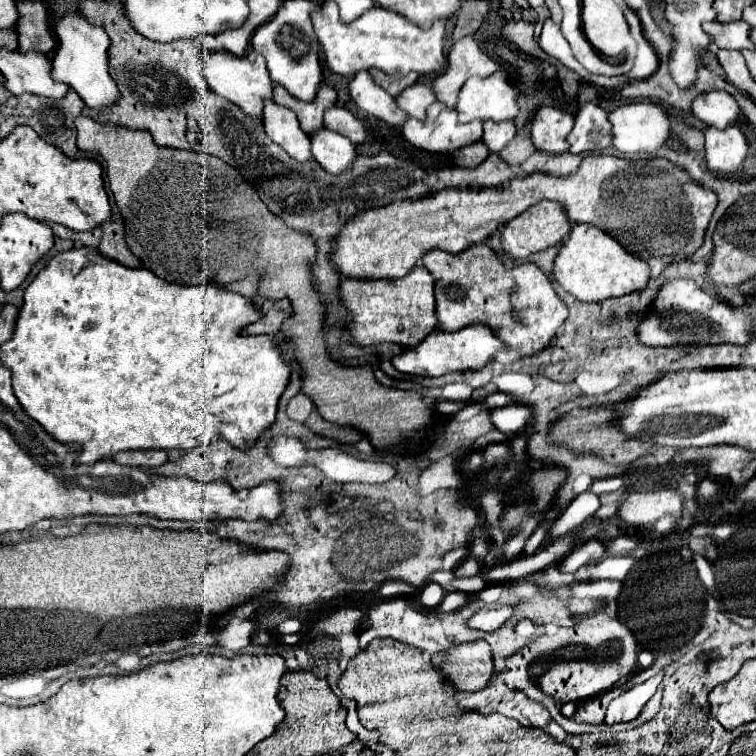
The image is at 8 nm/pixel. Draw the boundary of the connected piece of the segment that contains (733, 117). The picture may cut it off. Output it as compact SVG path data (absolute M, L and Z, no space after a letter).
M713 91L713 93L705 93L705 95L695 97L693 115L709 127L727 129L739 121L741 109L729 93Z

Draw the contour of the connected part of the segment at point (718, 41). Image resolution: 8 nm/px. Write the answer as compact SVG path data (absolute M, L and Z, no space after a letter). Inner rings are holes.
M735 21L735 23L707 23L705 31L713 37L715 47L719 49L755 49L755 43L749 39L749 25L745 21Z

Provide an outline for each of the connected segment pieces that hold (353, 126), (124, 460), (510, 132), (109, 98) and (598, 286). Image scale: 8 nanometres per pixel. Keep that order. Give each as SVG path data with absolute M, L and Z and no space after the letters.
M333 107L333 109L329 109L329 113L325 113L325 127L351 139L355 145L365 143L365 139L367 139L363 123L351 111L341 109L341 107Z
M147 449L147 451L119 451L113 455L113 461L119 465L135 465L135 467L159 467L167 461L163 449Z
M485 121L483 123L483 139L481 141L493 153L497 153L497 151L501 151L515 137L515 131L517 131L517 127L515 127L513 121L501 121L501 123Z
M65 15L55 23L55 33L57 33L57 53L53 55L53 79L69 85L71 89L77 91L77 95L83 99L87 107L113 107L115 101L119 101L121 93L115 85L115 81L109 75L109 37L101 27L93 27L89 21L85 21L83 15Z
M573 225L571 235L563 239L553 261L553 277L575 299L587 303L603 303L611 297L623 297L641 291L649 281L649 267L629 255L601 229L591 225Z

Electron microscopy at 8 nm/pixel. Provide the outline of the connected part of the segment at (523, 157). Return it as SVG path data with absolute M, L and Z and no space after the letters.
M515 137L503 151L501 157L509 163L509 165L521 165L525 163L537 149L533 147L533 141L529 137Z

